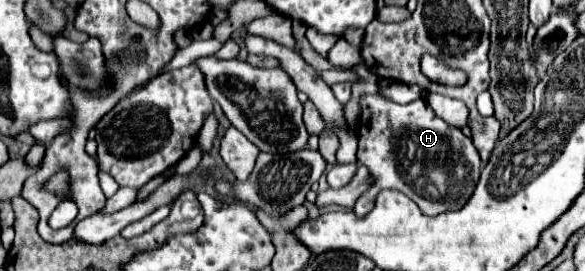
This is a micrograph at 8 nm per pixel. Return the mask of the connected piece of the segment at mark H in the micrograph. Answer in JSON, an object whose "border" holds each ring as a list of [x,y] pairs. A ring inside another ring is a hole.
{"border":[[[378,93],[364,95],[360,97],[360,111],[358,161],[368,167],[372,185],[354,205],[354,213],[358,217],[370,213],[374,197],[382,189],[402,191],[422,209],[424,215],[440,215],[466,205],[482,169],[482,161],[472,145],[472,139],[468,139],[458,127],[440,119],[424,99],[400,105],[380,97]],[[396,155],[402,155],[402,159]],[[406,167],[410,169],[406,171]]]}

